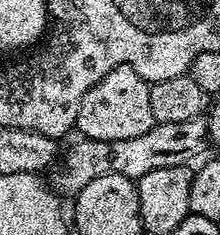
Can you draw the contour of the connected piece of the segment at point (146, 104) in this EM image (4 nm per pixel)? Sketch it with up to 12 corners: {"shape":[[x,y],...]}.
{"shape":[[115,66],[83,94],[86,140],[139,138],[155,123],[149,81]]}

